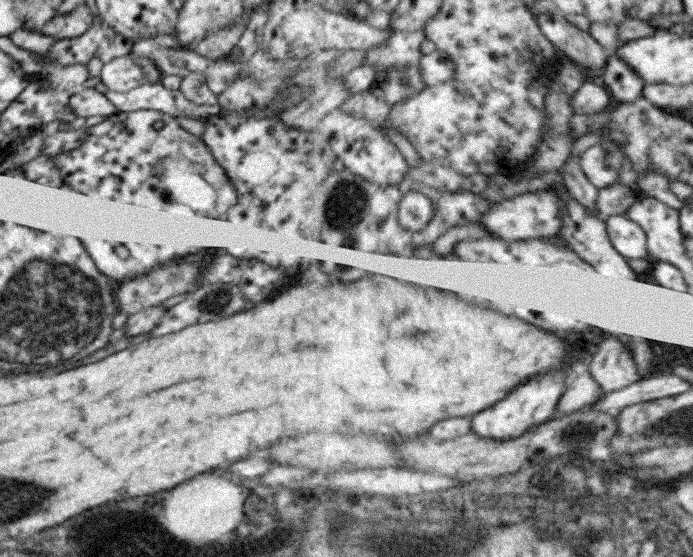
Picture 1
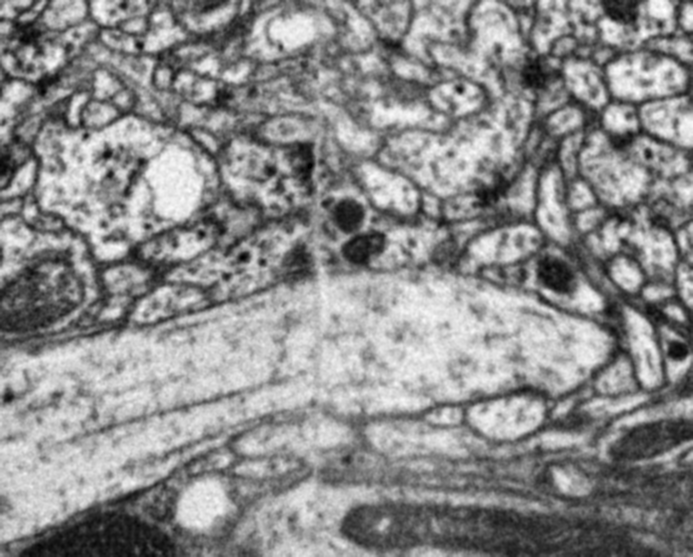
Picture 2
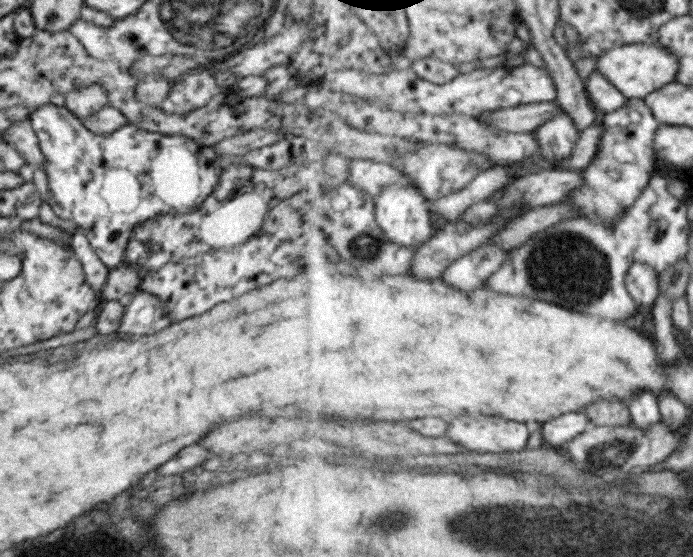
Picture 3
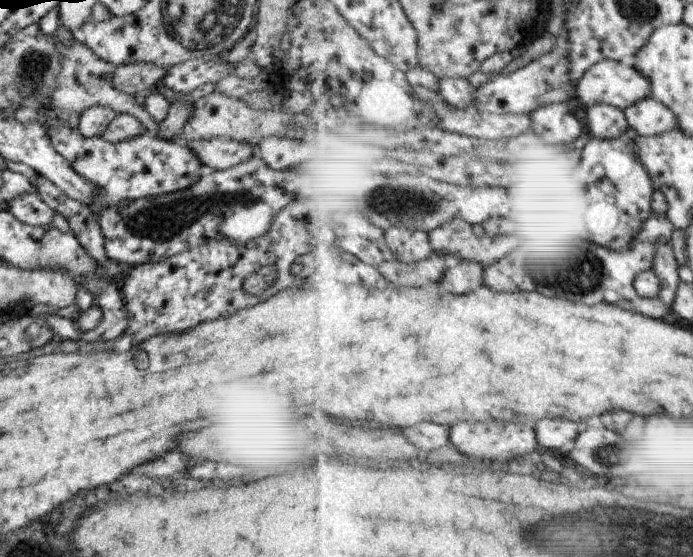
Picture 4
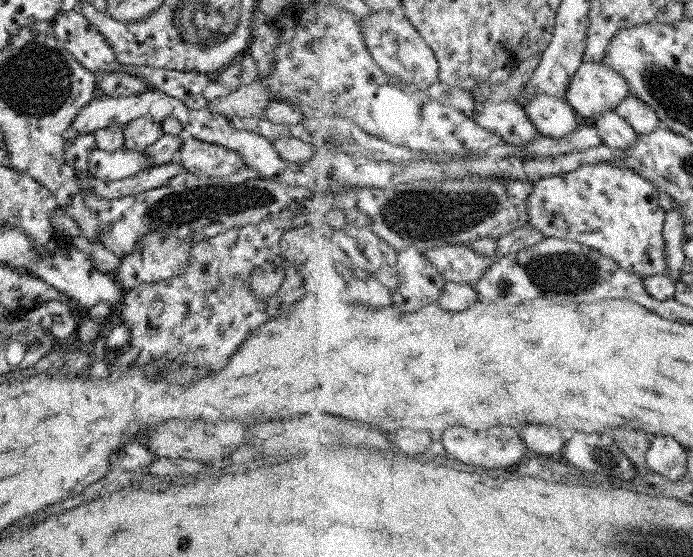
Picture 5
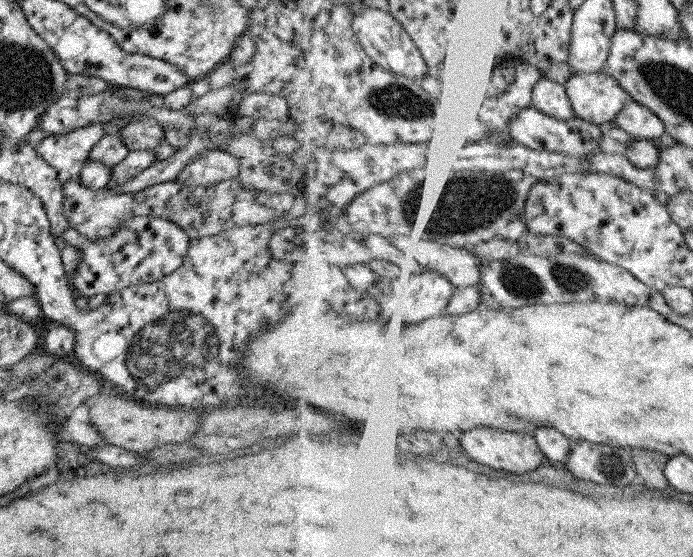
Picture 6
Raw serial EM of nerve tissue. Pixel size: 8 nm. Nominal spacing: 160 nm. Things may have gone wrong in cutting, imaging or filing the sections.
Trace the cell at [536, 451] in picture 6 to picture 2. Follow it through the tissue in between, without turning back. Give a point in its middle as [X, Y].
[511, 420]

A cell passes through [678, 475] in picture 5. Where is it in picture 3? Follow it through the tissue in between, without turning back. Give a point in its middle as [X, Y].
[644, 409]

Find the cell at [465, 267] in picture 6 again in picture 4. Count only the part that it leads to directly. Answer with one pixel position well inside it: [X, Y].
[457, 239]

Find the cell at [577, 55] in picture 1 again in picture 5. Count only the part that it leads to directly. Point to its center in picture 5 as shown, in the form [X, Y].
[615, 131]

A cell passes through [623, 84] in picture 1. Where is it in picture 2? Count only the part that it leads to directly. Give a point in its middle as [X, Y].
[622, 120]

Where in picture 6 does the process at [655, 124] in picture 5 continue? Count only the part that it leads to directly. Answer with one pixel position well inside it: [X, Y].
[639, 121]

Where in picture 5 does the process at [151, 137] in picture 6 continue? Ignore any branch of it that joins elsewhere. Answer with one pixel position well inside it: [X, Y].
[139, 134]

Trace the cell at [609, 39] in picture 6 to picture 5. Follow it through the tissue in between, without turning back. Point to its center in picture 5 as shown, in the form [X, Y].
[570, 44]

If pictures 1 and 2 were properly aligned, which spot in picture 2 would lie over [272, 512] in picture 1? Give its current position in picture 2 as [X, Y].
[268, 500]

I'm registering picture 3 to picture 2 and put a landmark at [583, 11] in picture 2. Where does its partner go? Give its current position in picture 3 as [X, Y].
[591, 0]

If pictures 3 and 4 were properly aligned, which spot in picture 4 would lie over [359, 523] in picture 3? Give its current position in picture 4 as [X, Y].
[363, 534]

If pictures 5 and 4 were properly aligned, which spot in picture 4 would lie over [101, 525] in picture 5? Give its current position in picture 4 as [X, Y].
[96, 518]

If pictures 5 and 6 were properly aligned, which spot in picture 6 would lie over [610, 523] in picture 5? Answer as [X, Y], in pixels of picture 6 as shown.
[621, 526]

